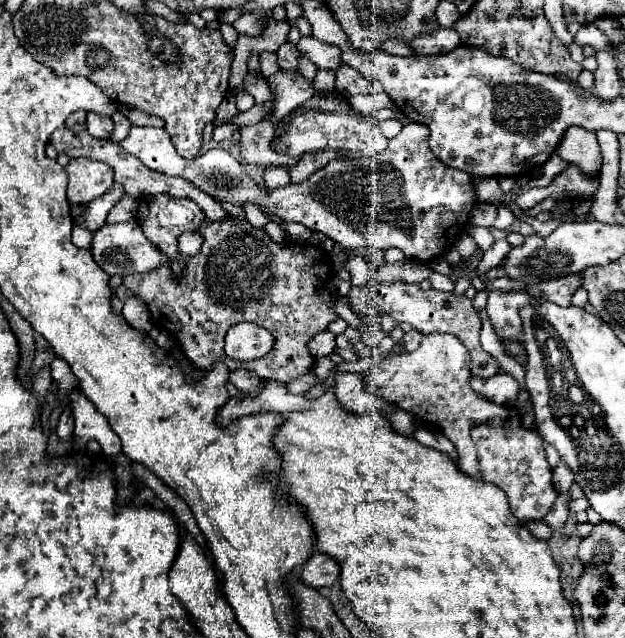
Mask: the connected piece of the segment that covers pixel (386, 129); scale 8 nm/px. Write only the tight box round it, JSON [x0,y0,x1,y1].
[379,120,401,140]

